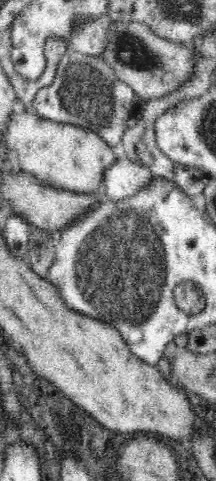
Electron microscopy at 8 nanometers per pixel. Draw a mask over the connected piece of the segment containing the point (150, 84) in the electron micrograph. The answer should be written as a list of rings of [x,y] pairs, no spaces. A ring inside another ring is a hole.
[[[118,22],[109,26],[110,40],[101,60],[114,75],[124,81],[143,100],[152,101],[178,92],[196,76],[198,53],[194,44],[172,44],[168,38],[158,38],[148,25],[139,22]]]

